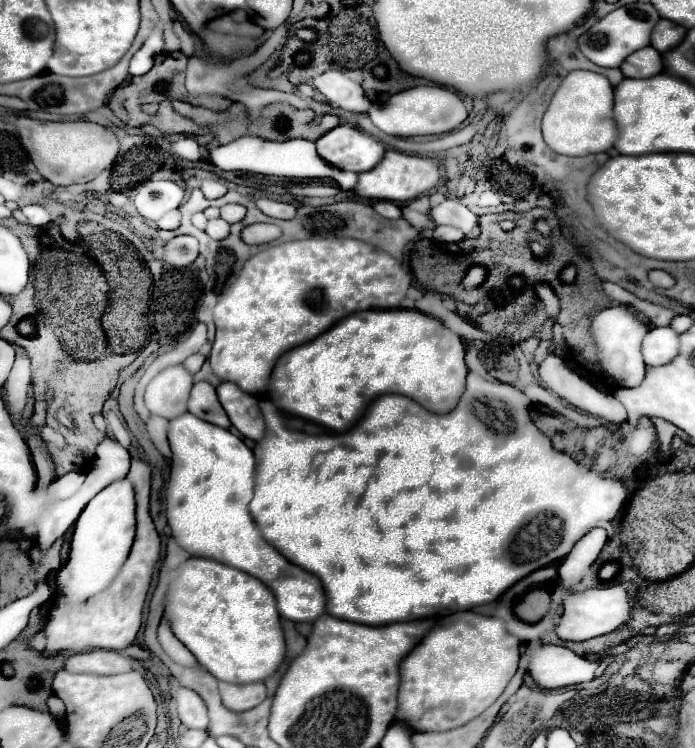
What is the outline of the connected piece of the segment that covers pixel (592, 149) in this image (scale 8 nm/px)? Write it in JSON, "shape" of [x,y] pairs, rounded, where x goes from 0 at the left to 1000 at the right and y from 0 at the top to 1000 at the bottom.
{"shape":[[[843,94],[820,96],[800,120],[783,160],[780,179],[786,193],[812,209],[846,209],[875,203],[886,190],[886,163],[881,158],[881,112],[872,102]]]}

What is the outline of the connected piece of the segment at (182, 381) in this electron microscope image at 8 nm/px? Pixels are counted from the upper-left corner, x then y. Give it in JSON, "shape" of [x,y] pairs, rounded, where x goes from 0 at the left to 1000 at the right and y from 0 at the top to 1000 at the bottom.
{"shape":[[[242,489],[213,513],[207,527],[210,545],[224,556],[247,561],[271,548],[268,537],[276,516],[279,505],[265,489]]]}

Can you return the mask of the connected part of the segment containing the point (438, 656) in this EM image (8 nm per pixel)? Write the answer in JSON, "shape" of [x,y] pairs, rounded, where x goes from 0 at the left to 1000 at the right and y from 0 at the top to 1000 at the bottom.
{"shape":[[[685,818],[647,821],[636,834],[624,837],[610,856],[576,888],[576,925],[570,963],[584,965],[596,979],[636,979],[659,973],[691,957],[725,925],[728,914],[745,896],[748,856],[728,842],[725,829],[694,824]]]}

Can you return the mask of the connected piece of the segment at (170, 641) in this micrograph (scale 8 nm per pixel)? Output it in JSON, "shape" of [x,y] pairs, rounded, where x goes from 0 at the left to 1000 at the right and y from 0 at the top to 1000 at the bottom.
{"shape":[[[239,826],[233,829],[233,834],[230,834],[230,840],[227,840],[227,856],[230,856],[236,872],[239,872],[250,885],[256,885],[256,888],[262,888],[262,890],[282,890],[282,888],[285,888],[282,880],[273,874],[273,869],[268,869],[265,861],[247,848],[247,840],[242,837],[242,829],[239,829]]]}

